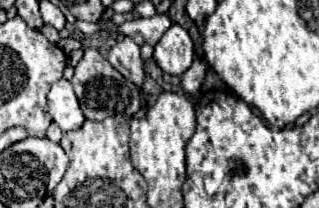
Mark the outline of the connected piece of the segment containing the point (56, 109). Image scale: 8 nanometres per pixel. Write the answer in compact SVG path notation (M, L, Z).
M61 78L57 80L47 96L47 104L49 104L49 114L55 120L55 124L63 130L79 130L81 124L85 122L85 116L79 108L79 100L73 92L73 86L69 80Z

